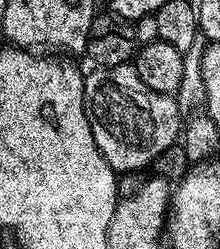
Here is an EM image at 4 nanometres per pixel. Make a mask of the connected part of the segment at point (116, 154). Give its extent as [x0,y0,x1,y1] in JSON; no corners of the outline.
[84,64,182,174]

